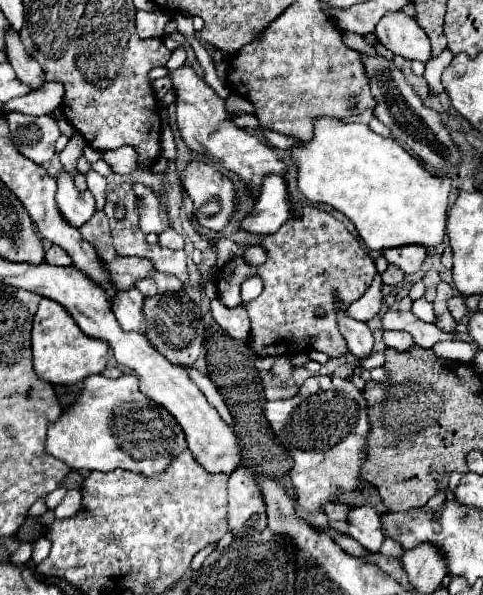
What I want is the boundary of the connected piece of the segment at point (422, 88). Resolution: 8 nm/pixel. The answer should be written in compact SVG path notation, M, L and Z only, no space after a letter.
M406 60L406 64L402 66L402 72L404 72L404 76L406 76L406 82L414 88L414 92L422 98L422 102L426 102L428 96L430 96L430 88L428 88L426 80L424 80L424 78L418 78L418 76L412 74L412 70L410 70L410 62L408 62L408 60Z

